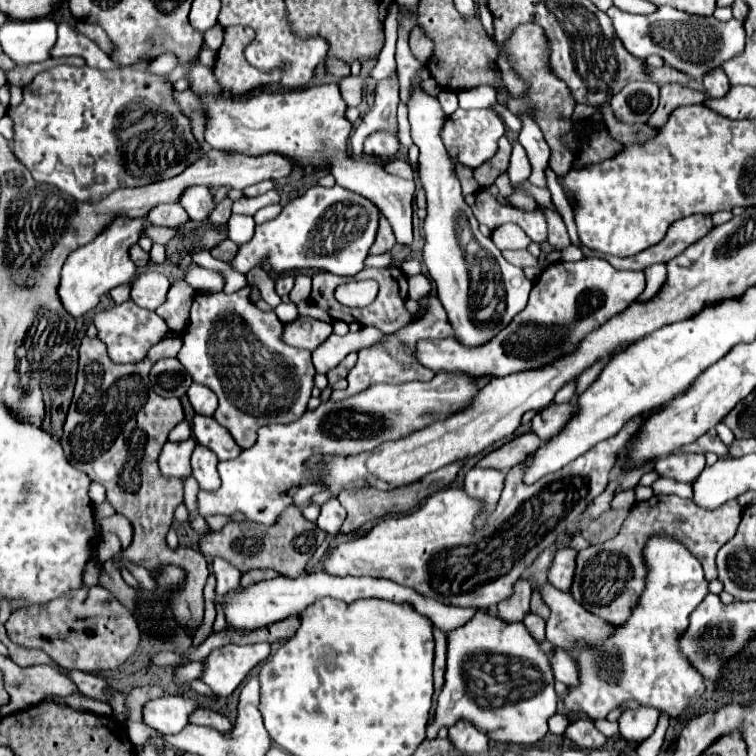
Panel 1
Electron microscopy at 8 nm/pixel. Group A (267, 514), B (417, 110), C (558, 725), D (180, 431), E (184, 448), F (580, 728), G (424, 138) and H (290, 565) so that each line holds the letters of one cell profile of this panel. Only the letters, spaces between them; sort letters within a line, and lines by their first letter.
A
B G
C
D
E
F
H

